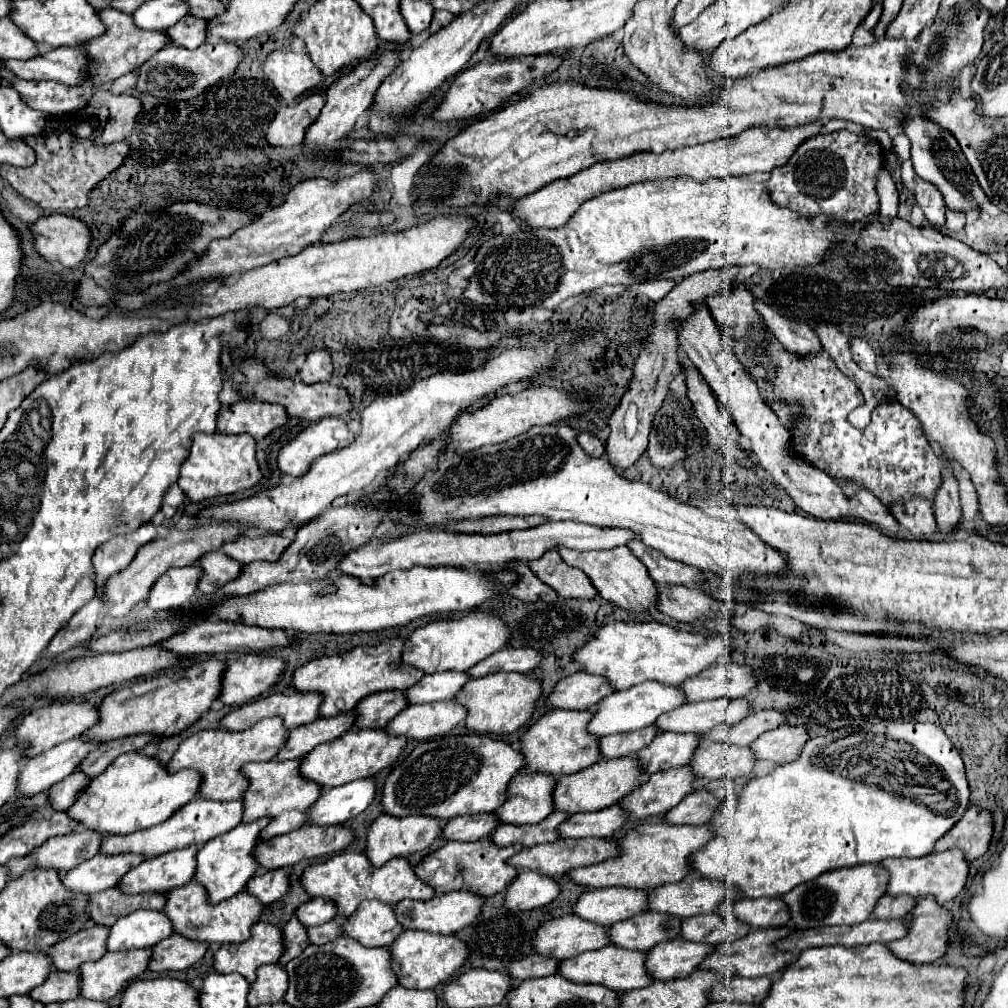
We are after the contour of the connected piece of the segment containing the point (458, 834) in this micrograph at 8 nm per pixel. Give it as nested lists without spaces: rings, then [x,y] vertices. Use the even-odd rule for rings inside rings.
[[[495,813],[461,815],[461,817],[453,817],[445,825],[443,837],[449,841],[477,841],[489,837],[497,825],[499,825],[499,817]]]

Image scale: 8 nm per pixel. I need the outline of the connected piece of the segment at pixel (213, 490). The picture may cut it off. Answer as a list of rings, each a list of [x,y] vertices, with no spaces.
[[[197,433],[191,439],[189,457],[181,463],[177,485],[185,491],[191,503],[201,503],[219,495],[239,493],[257,485],[261,471],[255,459],[255,439],[251,435],[221,435]]]

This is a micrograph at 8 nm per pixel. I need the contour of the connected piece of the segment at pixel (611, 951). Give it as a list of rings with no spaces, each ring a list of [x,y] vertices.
[[[607,945],[603,949],[587,951],[583,955],[573,957],[573,959],[565,959],[559,965],[559,975],[567,977],[575,983],[599,983],[609,989],[625,993],[631,989],[647,987],[651,981],[655,981],[645,969],[645,957],[647,957],[647,953],[643,953],[643,951],[629,951],[629,949],[617,947],[617,945]]]

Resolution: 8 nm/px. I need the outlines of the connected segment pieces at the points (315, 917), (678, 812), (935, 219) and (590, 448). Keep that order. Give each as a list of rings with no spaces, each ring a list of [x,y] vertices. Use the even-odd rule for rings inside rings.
[[[315,897],[307,903],[303,903],[295,911],[295,915],[305,927],[315,927],[315,925],[321,925],[321,923],[327,923],[327,921],[335,919],[337,917],[337,905],[329,899]]]
[[[699,789],[691,795],[687,795],[677,807],[665,813],[667,823],[675,825],[705,825],[710,822],[715,810],[721,805],[721,799],[717,799],[705,789]]]
[[[905,160],[901,164],[901,179],[903,185],[909,187],[919,203],[919,207],[923,209],[925,217],[931,223],[943,225],[945,223],[945,201],[943,195],[937,191],[937,187],[933,187],[933,183],[923,181],[915,171],[911,160]]]
[[[581,433],[577,435],[577,443],[583,447],[583,451],[587,451],[589,455],[603,455],[603,449],[605,449],[605,443],[593,435],[593,433]]]

